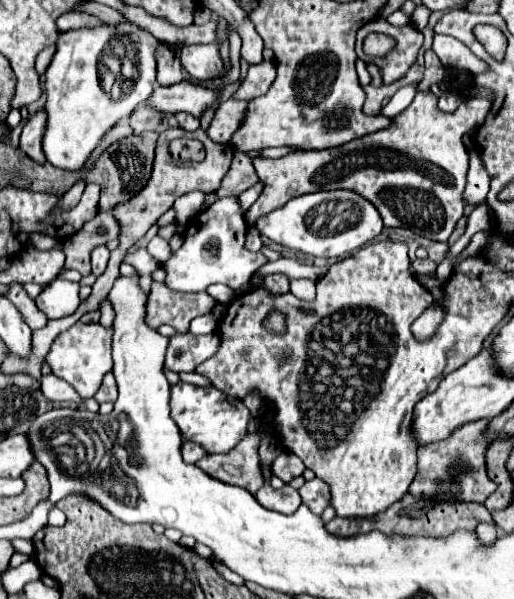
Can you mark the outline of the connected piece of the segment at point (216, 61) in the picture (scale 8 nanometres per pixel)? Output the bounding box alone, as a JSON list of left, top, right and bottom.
[180,43,226,79]

